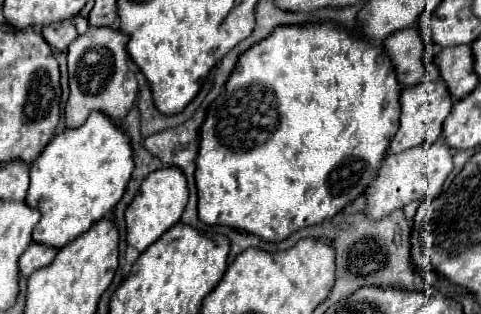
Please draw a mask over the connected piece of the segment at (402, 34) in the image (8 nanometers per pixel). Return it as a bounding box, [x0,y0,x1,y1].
[384,27,426,85]

